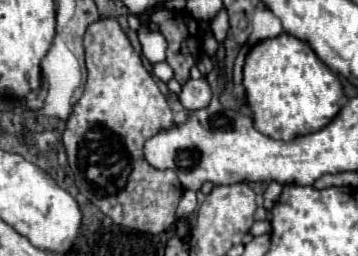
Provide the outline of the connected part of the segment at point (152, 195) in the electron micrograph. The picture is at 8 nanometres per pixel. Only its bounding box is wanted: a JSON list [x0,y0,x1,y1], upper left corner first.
[62,17,184,235]

